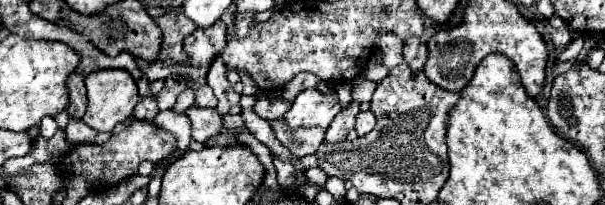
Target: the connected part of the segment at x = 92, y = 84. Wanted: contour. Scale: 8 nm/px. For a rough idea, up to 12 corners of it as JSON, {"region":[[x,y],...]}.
{"region":[[124,69],[86,75],[94,131],[134,115],[138,87]]}

